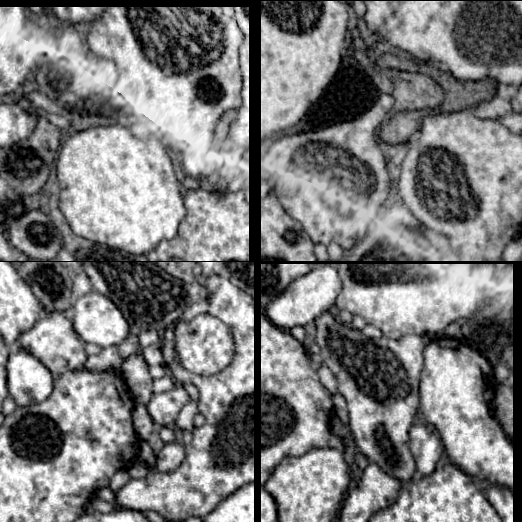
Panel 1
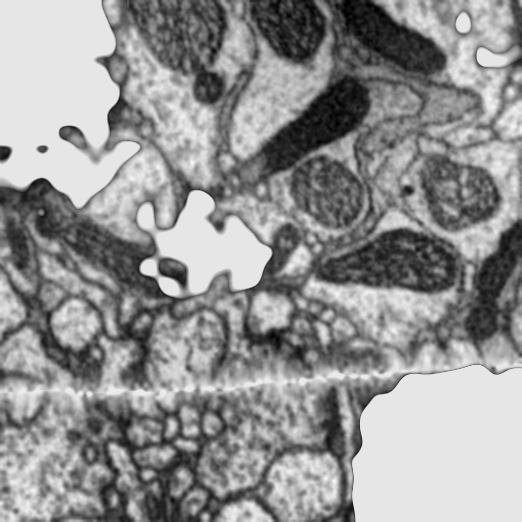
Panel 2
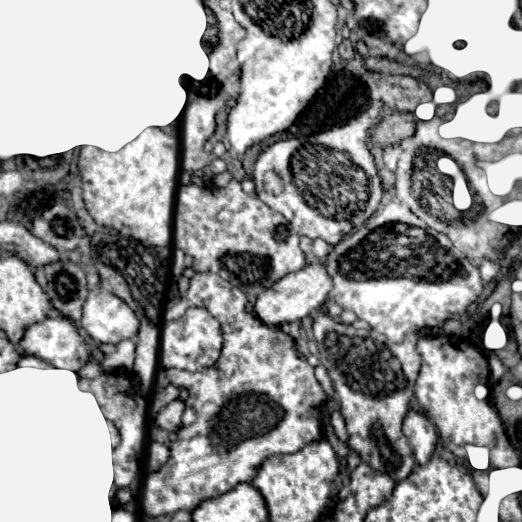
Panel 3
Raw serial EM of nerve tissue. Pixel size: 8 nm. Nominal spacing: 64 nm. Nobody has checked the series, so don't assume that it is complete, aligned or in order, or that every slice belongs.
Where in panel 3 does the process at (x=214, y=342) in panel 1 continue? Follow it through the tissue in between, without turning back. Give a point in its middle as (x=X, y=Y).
(x=194, y=344)

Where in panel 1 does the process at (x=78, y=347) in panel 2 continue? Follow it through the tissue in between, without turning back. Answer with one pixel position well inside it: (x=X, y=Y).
(x=97, y=321)

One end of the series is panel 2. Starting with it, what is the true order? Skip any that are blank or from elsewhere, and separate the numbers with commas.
2, 3, 1

